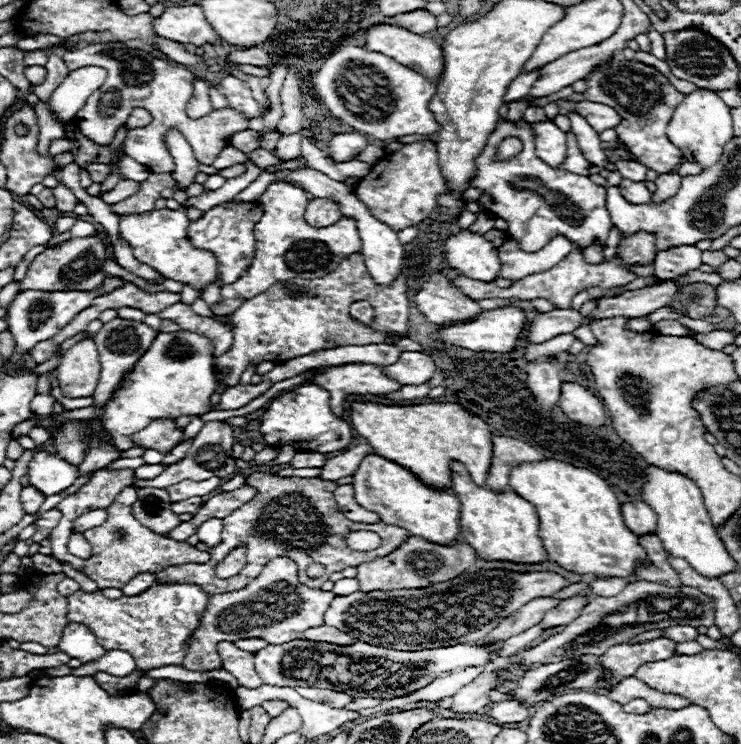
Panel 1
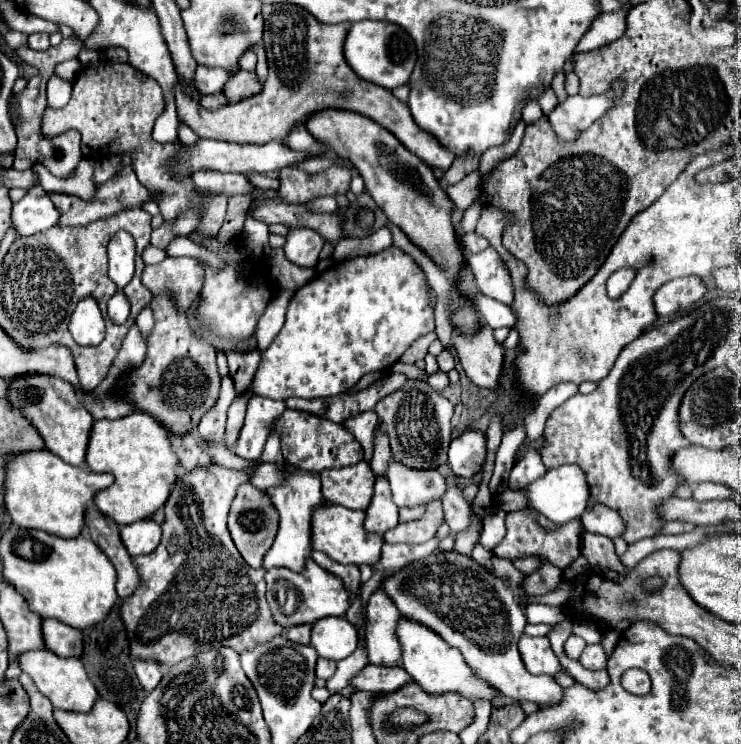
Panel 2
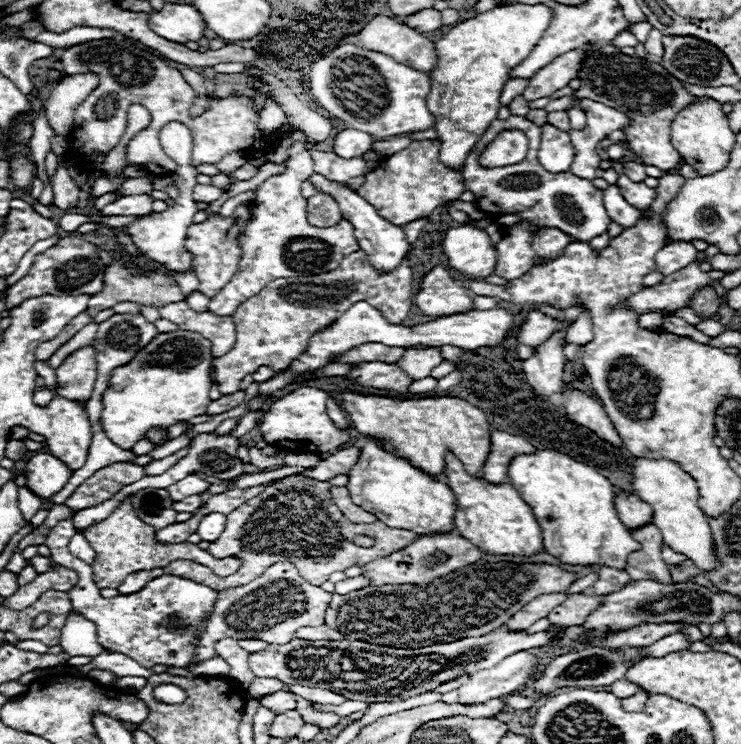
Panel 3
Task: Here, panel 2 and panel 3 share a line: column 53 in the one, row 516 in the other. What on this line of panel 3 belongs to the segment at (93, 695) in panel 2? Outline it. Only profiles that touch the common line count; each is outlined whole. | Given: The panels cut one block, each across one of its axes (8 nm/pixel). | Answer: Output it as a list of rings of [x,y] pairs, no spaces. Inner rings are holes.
[[[636,458],[634,460],[634,492],[650,504],[652,522],[658,526],[664,544],[674,548],[676,552],[686,554],[686,558],[694,560],[694,564],[702,570],[712,570],[716,566],[712,554],[712,534],[706,520],[706,514],[698,508],[698,486],[692,476],[688,476],[676,462],[672,460],[650,460]]]

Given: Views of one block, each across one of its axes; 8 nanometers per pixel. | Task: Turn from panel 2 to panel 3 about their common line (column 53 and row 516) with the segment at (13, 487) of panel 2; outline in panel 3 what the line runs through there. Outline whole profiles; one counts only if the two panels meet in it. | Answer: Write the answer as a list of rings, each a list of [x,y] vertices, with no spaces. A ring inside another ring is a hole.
[[[446,452],[444,462],[446,462],[446,468],[444,468],[446,484],[452,488],[456,496],[454,526],[460,536],[472,540],[472,544],[476,544],[482,552],[490,552],[490,554],[532,556],[544,548],[540,526],[536,524],[532,510],[520,498],[516,488],[512,488],[510,482],[490,484],[484,478],[470,476],[464,470],[464,464],[452,452]]]

